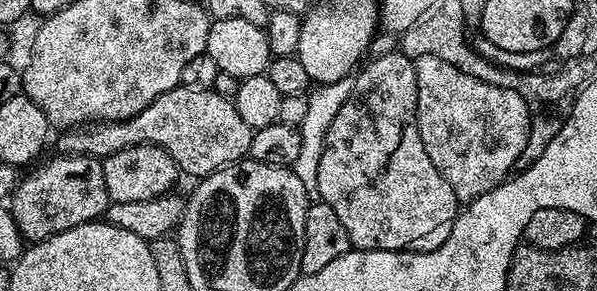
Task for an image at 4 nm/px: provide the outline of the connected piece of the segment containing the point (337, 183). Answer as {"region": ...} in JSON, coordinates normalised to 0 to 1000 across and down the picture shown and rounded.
{"region":[[[672,175],[650,189],[637,189],[620,210],[621,223],[606,251],[606,278],[613,292],[626,292],[615,313],[608,333],[590,326],[576,354],[575,368],[563,392],[563,409],[549,440],[546,488],[541,505],[541,533],[536,540],[534,601],[531,605],[533,677],[549,698],[549,711],[556,711],[556,725],[563,725],[563,739],[570,753],[570,766],[576,766],[576,794],[583,794],[583,821],[588,845],[595,856],[642,856],[643,863],[685,859],[698,828],[712,821],[719,801],[727,801],[734,784],[752,777],[760,749],[771,729],[771,694],[764,656],[757,656],[757,643],[750,643],[750,615],[744,615],[744,601],[737,601],[737,588],[730,588],[730,574],[724,574],[724,546],[717,546],[717,519],[710,519],[710,491],[704,478],[704,450],[700,447],[700,302],[697,299],[697,244],[693,241],[693,213]]]}

